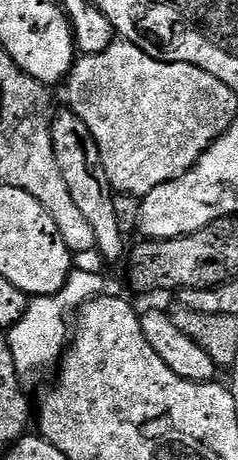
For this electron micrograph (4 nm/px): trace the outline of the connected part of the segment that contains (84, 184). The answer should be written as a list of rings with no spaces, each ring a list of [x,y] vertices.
[[[65,108],[63,112],[54,113],[53,127],[51,128],[51,140],[55,148],[55,160],[59,160],[59,172],[63,172],[63,180],[66,182],[67,190],[71,195],[71,200],[78,205],[79,212],[90,221],[91,228],[95,233],[95,248],[97,252],[109,262],[120,263],[127,254],[127,242],[125,235],[120,232],[119,224],[116,221],[115,204],[116,193],[110,181],[107,180],[107,171],[103,168],[103,156],[99,156],[99,144],[95,144],[95,136],[91,136],[91,128],[79,120],[72,110]]]

